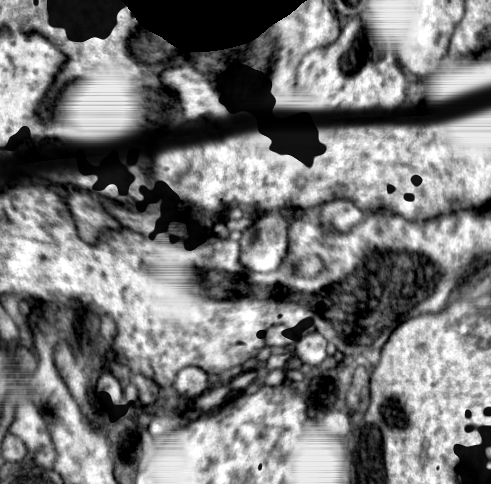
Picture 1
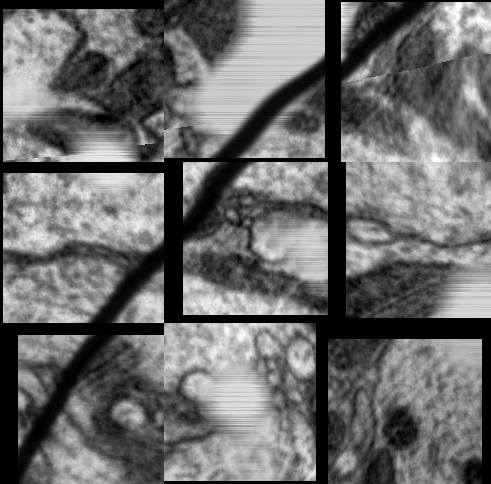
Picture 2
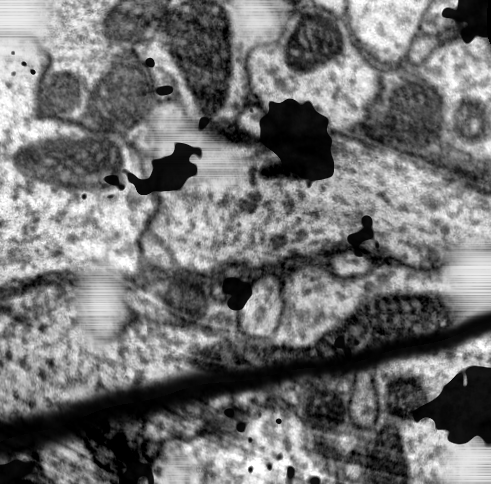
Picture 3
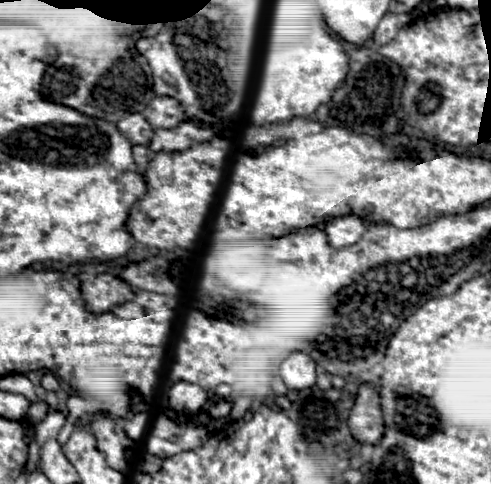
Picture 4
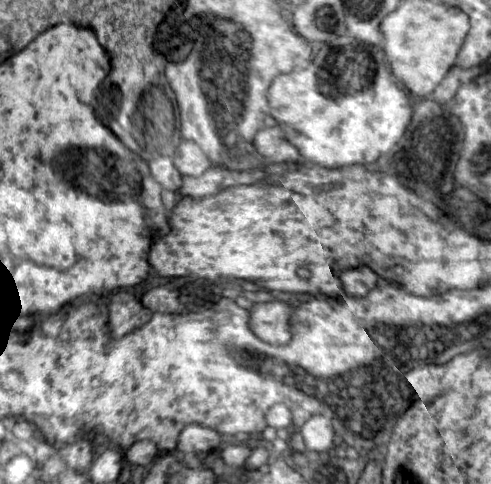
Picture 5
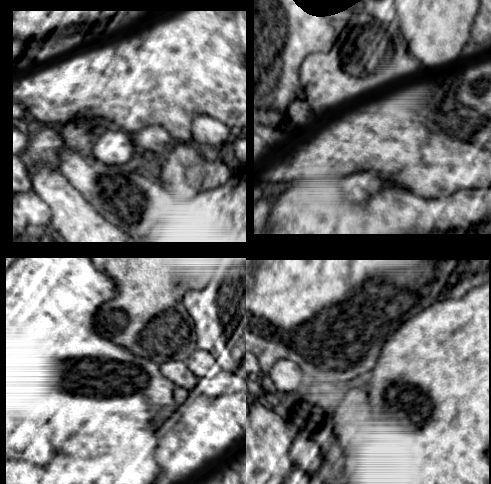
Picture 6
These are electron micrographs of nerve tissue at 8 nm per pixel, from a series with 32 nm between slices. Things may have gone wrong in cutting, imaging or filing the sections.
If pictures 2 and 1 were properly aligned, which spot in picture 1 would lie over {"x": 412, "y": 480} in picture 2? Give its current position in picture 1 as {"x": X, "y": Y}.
{"x": 403, "y": 467}

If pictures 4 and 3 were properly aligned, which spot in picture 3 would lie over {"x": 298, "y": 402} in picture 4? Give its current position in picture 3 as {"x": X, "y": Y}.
{"x": 304, "y": 395}

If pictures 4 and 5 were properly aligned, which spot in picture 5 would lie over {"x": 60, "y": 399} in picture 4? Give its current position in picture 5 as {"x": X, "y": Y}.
{"x": 29, "y": 446}

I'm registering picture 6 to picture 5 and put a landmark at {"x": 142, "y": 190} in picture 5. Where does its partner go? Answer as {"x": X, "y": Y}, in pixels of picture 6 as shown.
{"x": 149, "y": 387}

